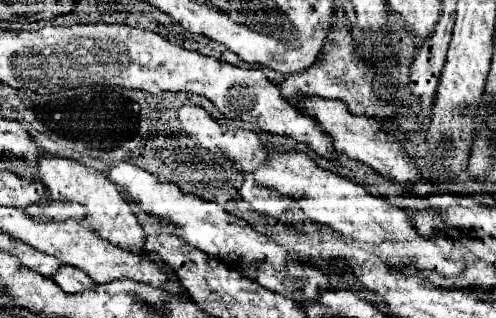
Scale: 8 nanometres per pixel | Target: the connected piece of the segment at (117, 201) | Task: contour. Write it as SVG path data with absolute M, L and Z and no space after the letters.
M49 152L39 154L37 166L39 166L39 174L41 174L45 186L49 188L51 194L55 194L55 200L67 200L67 202L77 202L77 204L87 206L89 228L97 230L105 240L113 242L115 246L121 246L121 248L133 250L133 252L141 252L145 232L139 226L129 204L117 192L117 186L103 172L99 172L95 168L87 168L71 158L63 158L63 156L49 154Z

